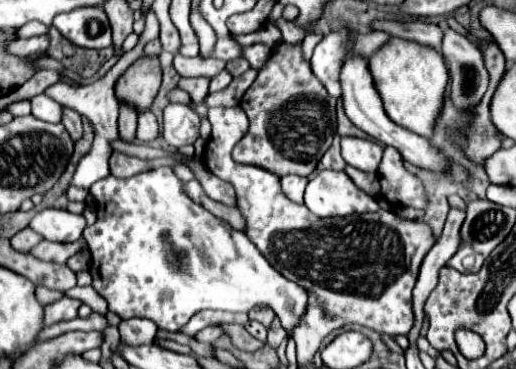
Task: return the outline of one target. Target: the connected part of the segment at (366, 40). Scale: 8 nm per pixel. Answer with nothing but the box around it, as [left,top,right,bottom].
[310,31,388,97]

